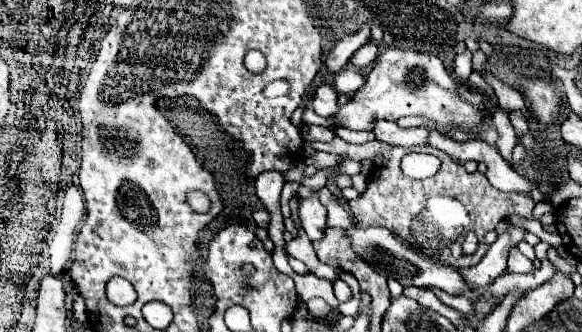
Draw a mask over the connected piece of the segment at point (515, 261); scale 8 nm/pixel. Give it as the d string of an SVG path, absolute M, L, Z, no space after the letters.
M511 248L509 260L507 260L507 272L527 274L527 272L533 272L533 270L535 270L533 262L531 262L527 256L523 256L523 254L519 252L519 248Z

